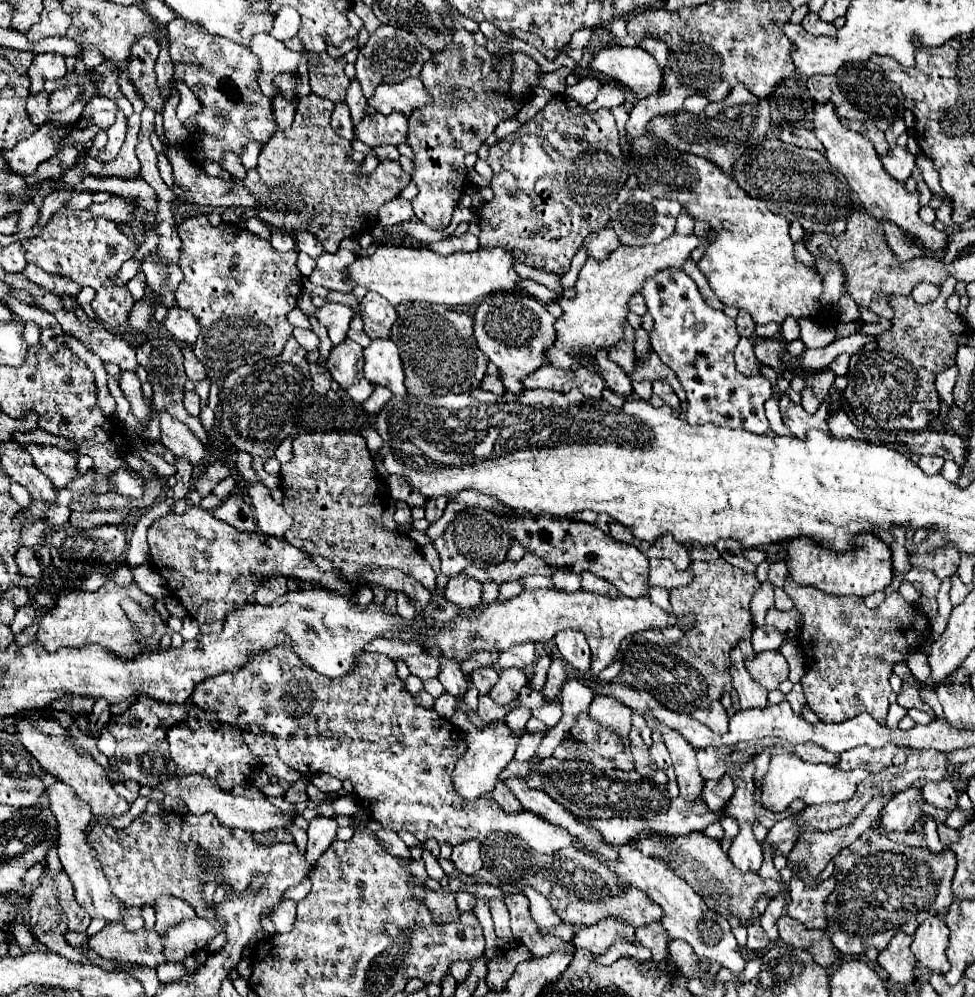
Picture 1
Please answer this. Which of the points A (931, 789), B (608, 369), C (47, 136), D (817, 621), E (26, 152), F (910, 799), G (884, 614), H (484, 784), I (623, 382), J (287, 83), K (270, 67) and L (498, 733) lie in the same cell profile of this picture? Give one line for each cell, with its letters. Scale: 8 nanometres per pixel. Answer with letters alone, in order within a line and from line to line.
A
B I
C E
D G
F
H L
J
K

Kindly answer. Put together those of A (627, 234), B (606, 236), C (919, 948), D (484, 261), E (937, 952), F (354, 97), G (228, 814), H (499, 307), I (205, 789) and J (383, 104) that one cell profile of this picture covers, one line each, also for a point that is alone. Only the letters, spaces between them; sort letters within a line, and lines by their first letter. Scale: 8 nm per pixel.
A
B
C E
D
F
G I
H
J

